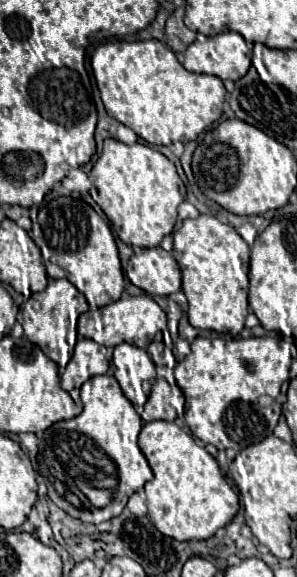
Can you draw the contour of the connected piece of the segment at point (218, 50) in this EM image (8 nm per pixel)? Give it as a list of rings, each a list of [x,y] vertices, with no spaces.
[[[224,32],[210,38],[200,38],[184,52],[184,68],[196,74],[212,74],[220,80],[240,80],[251,66],[252,49],[255,44],[246,42],[236,32]]]

